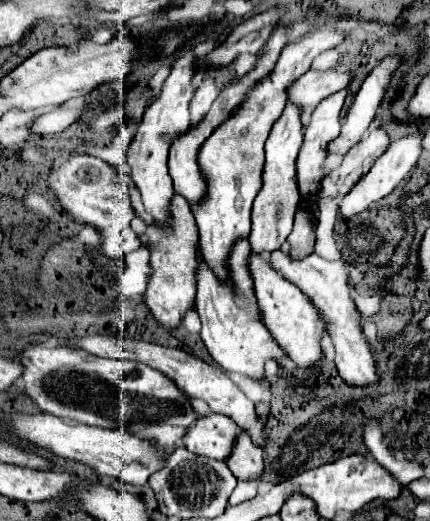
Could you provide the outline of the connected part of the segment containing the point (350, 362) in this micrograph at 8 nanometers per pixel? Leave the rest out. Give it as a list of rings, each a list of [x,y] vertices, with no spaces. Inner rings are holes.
[[[276,250],[270,256],[270,264],[286,276],[286,280],[294,282],[310,300],[322,310],[322,318],[330,322],[330,336],[336,348],[336,368],[340,378],[356,388],[364,388],[370,384],[376,384],[380,380],[376,358],[372,354],[372,346],[366,340],[362,332],[362,316],[356,308],[356,302],[350,294],[350,270],[356,266],[350,260],[324,260],[318,254],[310,254],[310,258],[304,258],[302,262],[294,262],[286,252]]]

